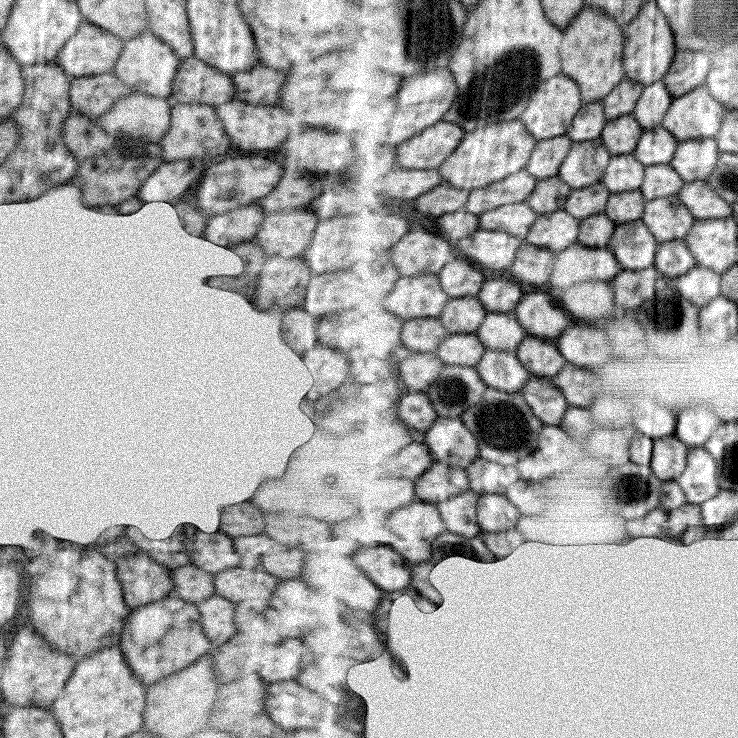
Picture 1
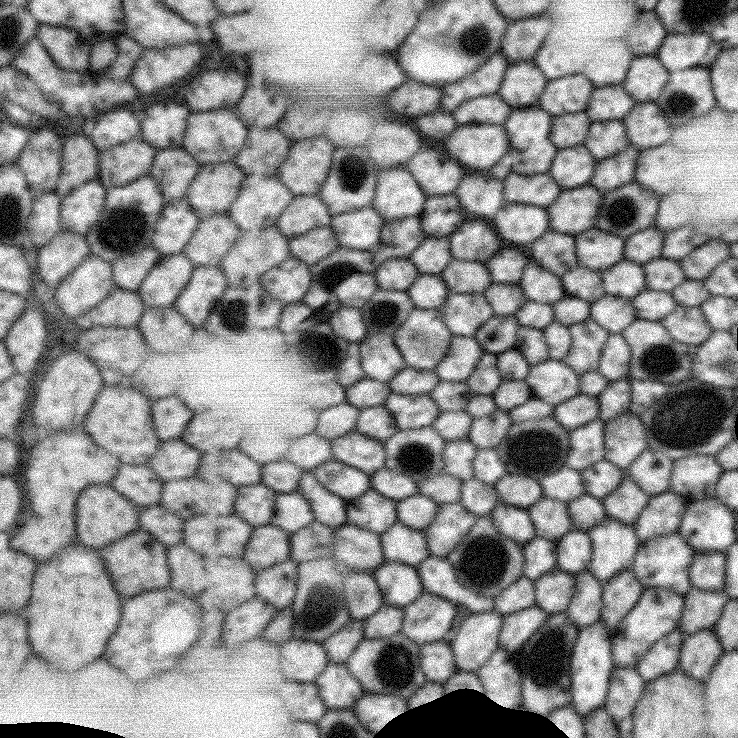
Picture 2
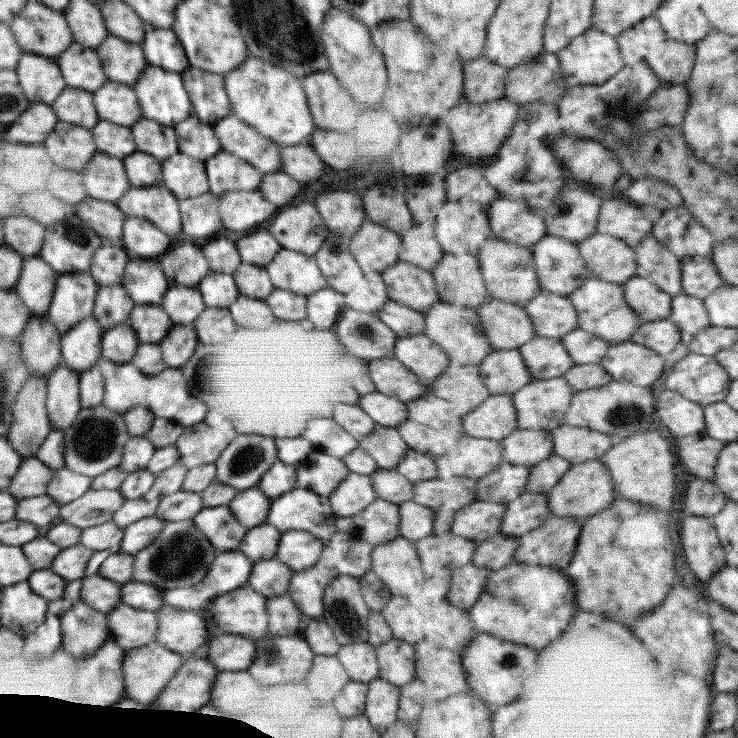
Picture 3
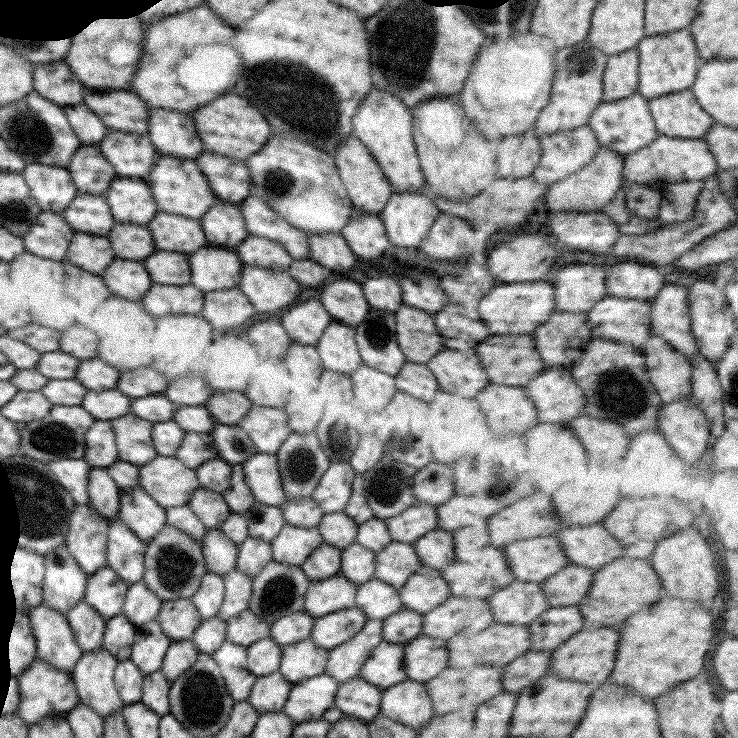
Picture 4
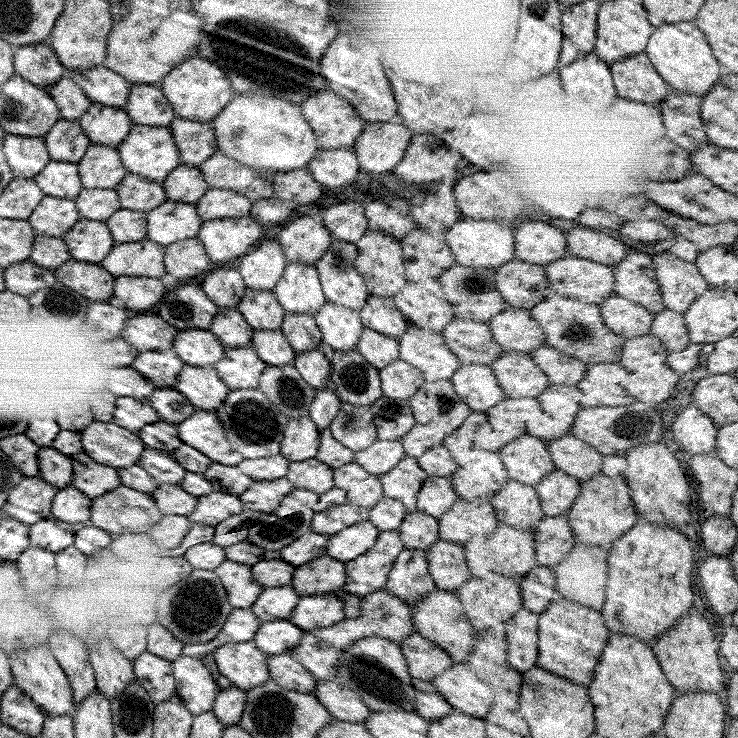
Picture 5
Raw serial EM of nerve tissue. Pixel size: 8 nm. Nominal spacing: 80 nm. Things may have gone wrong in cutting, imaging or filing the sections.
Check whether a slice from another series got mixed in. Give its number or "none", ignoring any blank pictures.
none

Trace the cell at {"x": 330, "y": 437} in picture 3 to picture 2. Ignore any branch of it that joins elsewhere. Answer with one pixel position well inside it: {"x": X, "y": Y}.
{"x": 339, "y": 421}

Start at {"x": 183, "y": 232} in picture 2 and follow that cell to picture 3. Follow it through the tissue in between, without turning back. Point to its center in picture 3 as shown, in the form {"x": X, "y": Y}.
{"x": 556, "y": 318}

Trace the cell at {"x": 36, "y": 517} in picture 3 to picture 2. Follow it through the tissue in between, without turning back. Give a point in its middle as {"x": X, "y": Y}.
{"x": 587, "y": 445}

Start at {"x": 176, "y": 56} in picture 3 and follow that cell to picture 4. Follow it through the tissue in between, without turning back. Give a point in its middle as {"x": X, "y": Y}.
{"x": 172, "y": 133}

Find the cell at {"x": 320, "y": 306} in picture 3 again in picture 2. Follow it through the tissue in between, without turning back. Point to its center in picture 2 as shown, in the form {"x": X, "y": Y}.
{"x": 361, "y": 230}

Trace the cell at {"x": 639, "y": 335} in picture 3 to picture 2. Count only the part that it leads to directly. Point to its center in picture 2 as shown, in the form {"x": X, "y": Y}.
{"x": 65, "y": 250}

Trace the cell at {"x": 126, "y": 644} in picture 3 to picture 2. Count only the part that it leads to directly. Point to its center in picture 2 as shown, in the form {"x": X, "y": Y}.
{"x": 516, "y": 629}

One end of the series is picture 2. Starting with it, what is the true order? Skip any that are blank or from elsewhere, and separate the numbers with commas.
2, 4, 5, 1, 3

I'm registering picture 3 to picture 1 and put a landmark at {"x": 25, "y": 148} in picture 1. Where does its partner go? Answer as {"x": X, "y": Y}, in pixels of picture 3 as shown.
{"x": 732, "y": 116}

